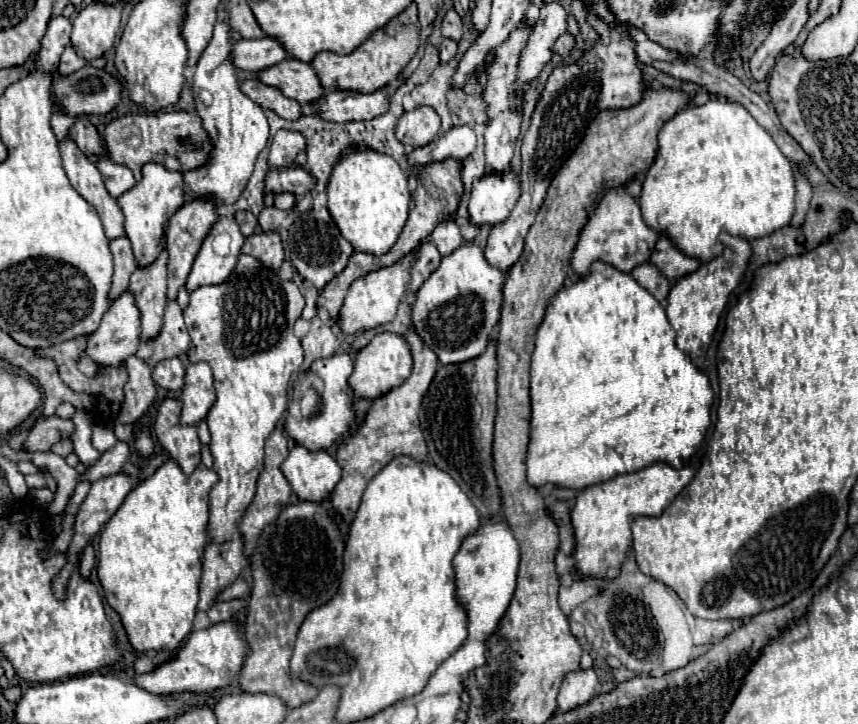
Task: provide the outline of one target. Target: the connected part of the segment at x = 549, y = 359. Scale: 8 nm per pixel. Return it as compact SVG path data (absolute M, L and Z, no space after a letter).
M596 260L586 276L580 276L572 286L564 286L550 298L546 316L536 332L536 346L530 364L530 444L528 444L526 466L528 466L528 482L532 486L542 488L546 482L552 482L562 488L586 488L610 480L616 474L636 472L656 462L670 464L672 468L682 468L688 464L690 456L696 452L710 426L710 406L714 400L714 390L710 386L708 376L698 370L688 352L676 348L674 338L676 332L666 318L666 308L656 300L656 296L652 296L646 288L642 288L632 274L620 272L618 268L614 268L604 260Z

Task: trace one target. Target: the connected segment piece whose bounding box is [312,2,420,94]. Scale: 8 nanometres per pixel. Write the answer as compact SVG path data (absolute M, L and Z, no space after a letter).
M412 2L404 12L392 18L384 28L376 30L364 44L360 44L354 52L346 56L338 56L334 52L320 52L312 60L312 68L318 72L318 80L326 90L354 90L354 92L376 92L396 80L406 64L414 58L418 50L418 12L416 4Z

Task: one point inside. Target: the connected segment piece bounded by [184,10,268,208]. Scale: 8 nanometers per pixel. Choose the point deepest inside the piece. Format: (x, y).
(238, 128)

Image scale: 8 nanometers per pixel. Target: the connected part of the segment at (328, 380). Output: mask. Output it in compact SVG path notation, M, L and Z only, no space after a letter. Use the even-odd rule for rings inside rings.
M340 352L330 358L316 360L308 372L308 378L300 380L300 384L296 388L296 398L288 406L288 418L286 418L288 436L292 436L300 446L304 446L308 450L326 450L332 444L336 444L338 440L344 440L356 424L354 394L348 384L348 378L352 376L352 372L354 372L354 358L348 352ZM314 378L320 378L324 382L324 386L322 386L322 392L318 394L316 406L310 412L304 412L300 402L302 402L306 390L312 388Z

